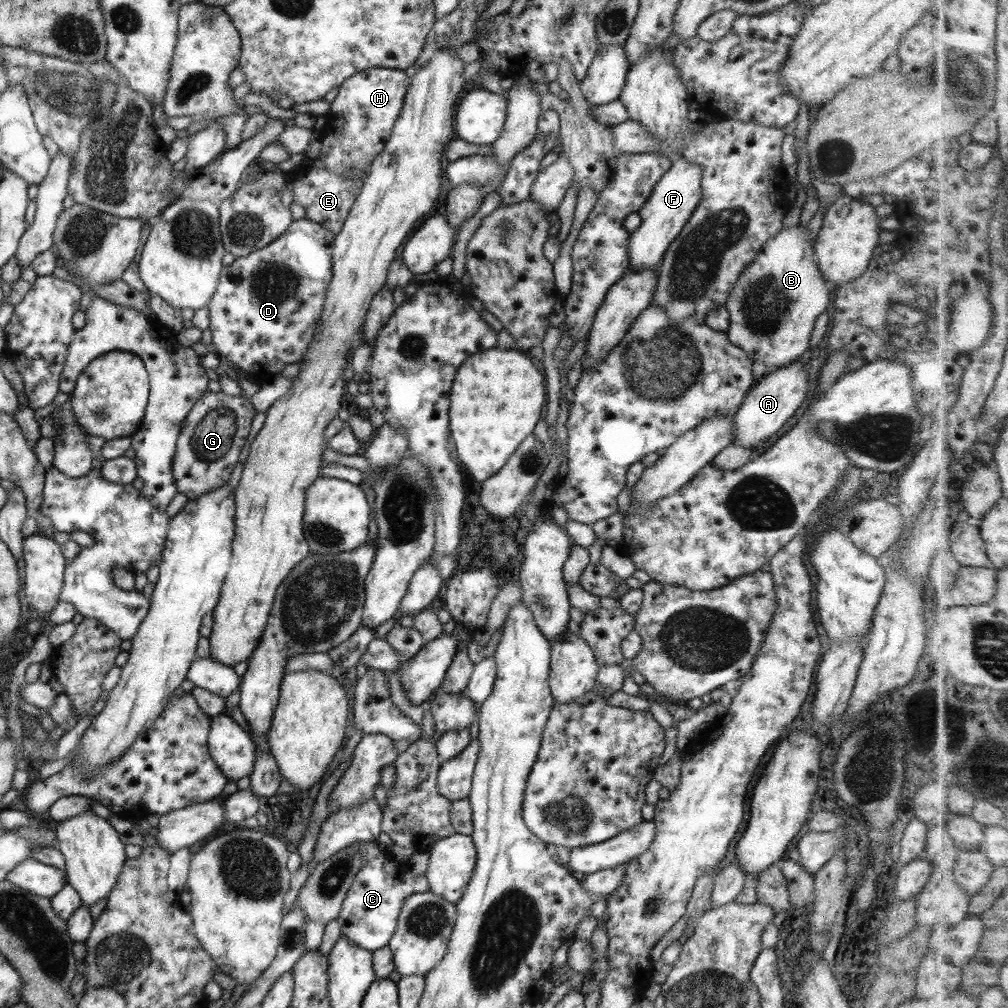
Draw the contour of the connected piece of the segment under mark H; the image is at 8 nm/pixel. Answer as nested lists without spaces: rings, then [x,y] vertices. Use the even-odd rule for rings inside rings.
[[[390,68],[363,69],[343,80],[335,98],[329,104],[328,115],[321,118],[318,126],[319,137],[317,139],[321,142],[321,147],[317,159],[321,159],[321,163],[327,171],[339,175],[341,179],[349,179],[349,181],[355,179],[357,175],[361,175],[363,178],[367,176],[367,173],[364,172],[368,172],[375,155],[383,150],[390,136],[391,128],[399,117],[407,86],[409,86],[409,77],[405,75],[404,71]]]

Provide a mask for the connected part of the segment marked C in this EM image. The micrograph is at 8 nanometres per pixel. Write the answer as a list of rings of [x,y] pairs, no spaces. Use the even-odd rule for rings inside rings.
[[[376,841],[359,843],[365,863],[355,873],[355,879],[343,899],[336,921],[339,923],[341,936],[345,936],[352,944],[363,950],[374,952],[388,946],[403,900],[410,894],[429,891],[429,885],[424,873],[413,875],[407,862],[396,864],[391,859],[390,853],[382,853],[379,850]]]

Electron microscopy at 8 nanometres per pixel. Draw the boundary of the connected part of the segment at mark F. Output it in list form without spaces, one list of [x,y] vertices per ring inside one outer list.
[[[681,156],[671,158],[671,166],[663,173],[663,176],[651,189],[651,196],[647,197],[645,204],[636,212],[640,216],[640,223],[635,230],[627,236],[627,250],[629,256],[629,271],[639,269],[658,270],[663,254],[671,240],[673,240],[683,225],[689,220],[689,216],[695,206],[701,200],[701,167],[697,163],[685,161]]]

